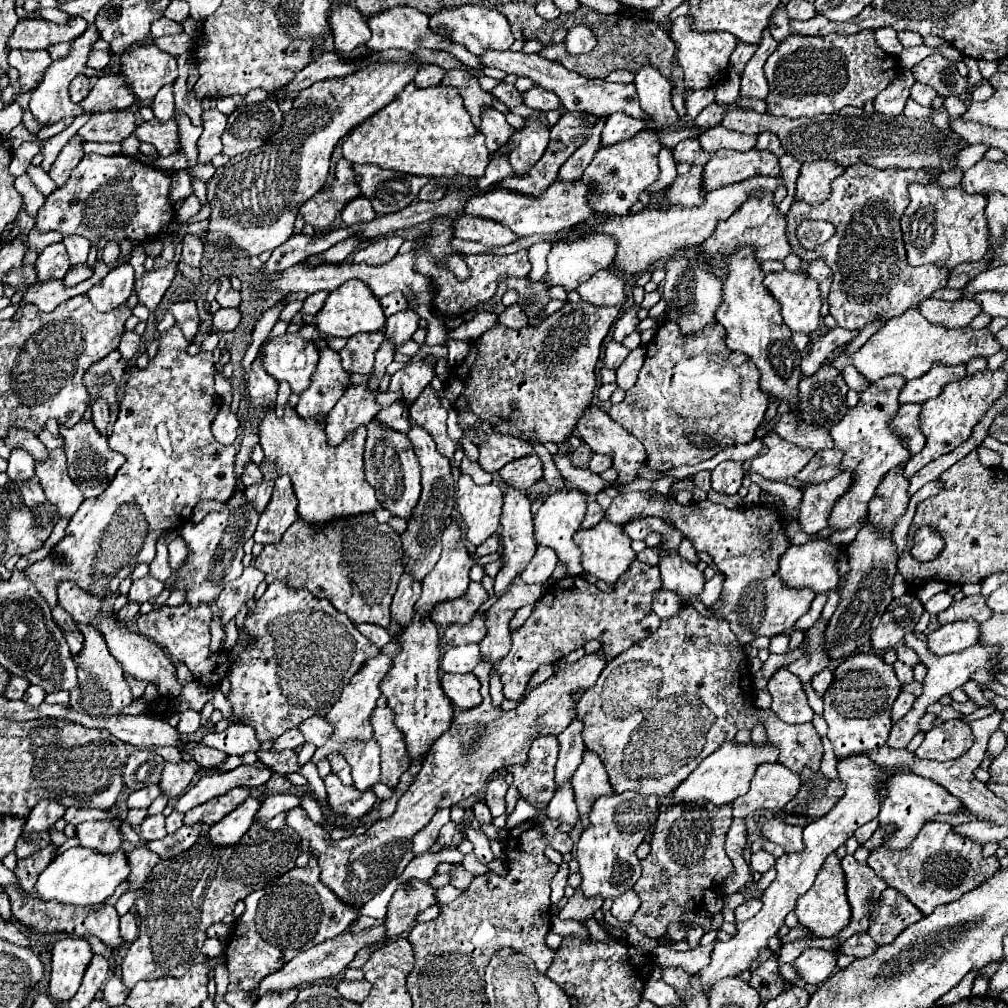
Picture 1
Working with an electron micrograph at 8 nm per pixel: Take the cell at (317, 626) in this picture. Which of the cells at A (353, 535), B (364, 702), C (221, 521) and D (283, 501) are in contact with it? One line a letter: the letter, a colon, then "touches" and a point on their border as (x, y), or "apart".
A: touches (316, 597)
B: touches (349, 681)
C: touches (197, 606)
D: apart

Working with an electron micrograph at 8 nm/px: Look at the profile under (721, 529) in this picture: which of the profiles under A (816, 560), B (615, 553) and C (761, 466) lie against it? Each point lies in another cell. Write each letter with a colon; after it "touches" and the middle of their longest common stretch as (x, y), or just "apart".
A: touches (781, 579)
B: touches (613, 522)
C: apart

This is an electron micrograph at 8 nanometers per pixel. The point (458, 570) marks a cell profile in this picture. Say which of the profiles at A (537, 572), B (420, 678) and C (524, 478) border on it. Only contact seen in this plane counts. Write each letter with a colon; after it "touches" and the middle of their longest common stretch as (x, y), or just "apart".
A: apart
B: touches (421, 615)
C: apart

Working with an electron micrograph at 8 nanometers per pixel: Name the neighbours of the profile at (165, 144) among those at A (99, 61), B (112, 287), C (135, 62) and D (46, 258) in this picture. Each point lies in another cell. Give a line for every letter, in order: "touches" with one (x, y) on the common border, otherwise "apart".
A: apart
B: apart
C: apart
D: apart

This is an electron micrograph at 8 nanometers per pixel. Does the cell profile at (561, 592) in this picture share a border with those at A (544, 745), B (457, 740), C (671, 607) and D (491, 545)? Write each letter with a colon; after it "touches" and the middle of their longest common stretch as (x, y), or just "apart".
A: apart
B: touches (602, 657)
C: touches (651, 604)
D: apart

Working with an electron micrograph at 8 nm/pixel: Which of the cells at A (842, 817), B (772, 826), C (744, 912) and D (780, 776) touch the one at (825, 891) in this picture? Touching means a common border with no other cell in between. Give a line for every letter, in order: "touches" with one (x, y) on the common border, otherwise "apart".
A: touches (814, 880)
B: apart
C: apart
D: apart

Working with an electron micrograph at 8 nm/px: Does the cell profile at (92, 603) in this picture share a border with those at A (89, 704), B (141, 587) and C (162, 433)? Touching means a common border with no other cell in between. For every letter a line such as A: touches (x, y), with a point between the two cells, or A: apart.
A: touches (87, 624)
B: apart
C: touches (78, 587)

